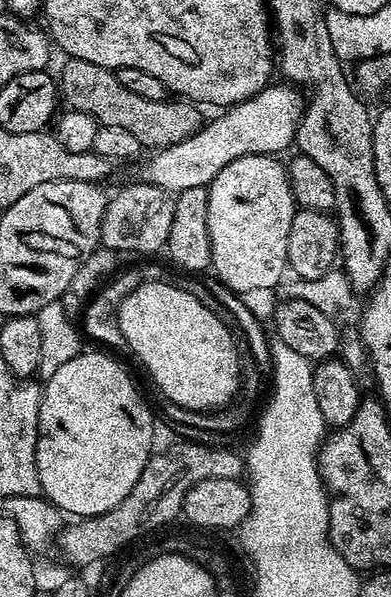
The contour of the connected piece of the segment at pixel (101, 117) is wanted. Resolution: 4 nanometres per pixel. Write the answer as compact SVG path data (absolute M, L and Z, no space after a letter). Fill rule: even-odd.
M74 57L68 58L64 63L66 65L61 69L61 77L59 73L59 93L64 104L66 101L69 109L91 115L98 125L124 127L125 130L136 133L146 150L171 147L197 132L203 124L202 110L188 99L143 99L135 95L135 91L127 91L127 87L119 83L117 74L112 69L104 69L95 63L87 63L87 59Z

